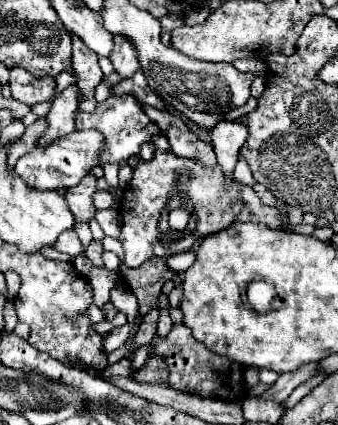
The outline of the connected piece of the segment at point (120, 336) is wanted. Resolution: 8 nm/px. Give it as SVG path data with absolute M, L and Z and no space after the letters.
M139 317L139 321L137 321L135 325L129 325L129 323L127 323L127 325L115 327L113 331L109 331L109 335L103 337L103 347L101 347L101 351L103 351L103 353L111 353L111 351L119 349L119 347L127 341L129 333L131 333L131 331L137 331L139 323L141 323L141 317Z

